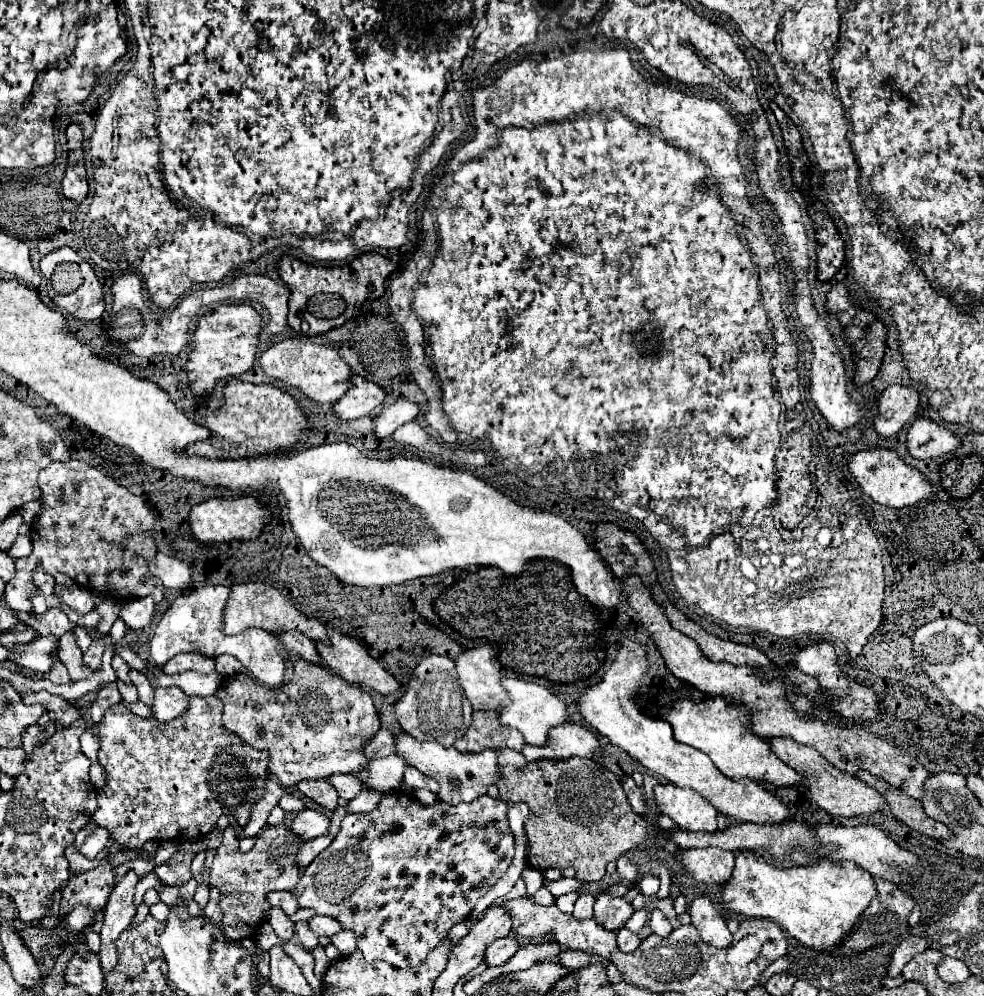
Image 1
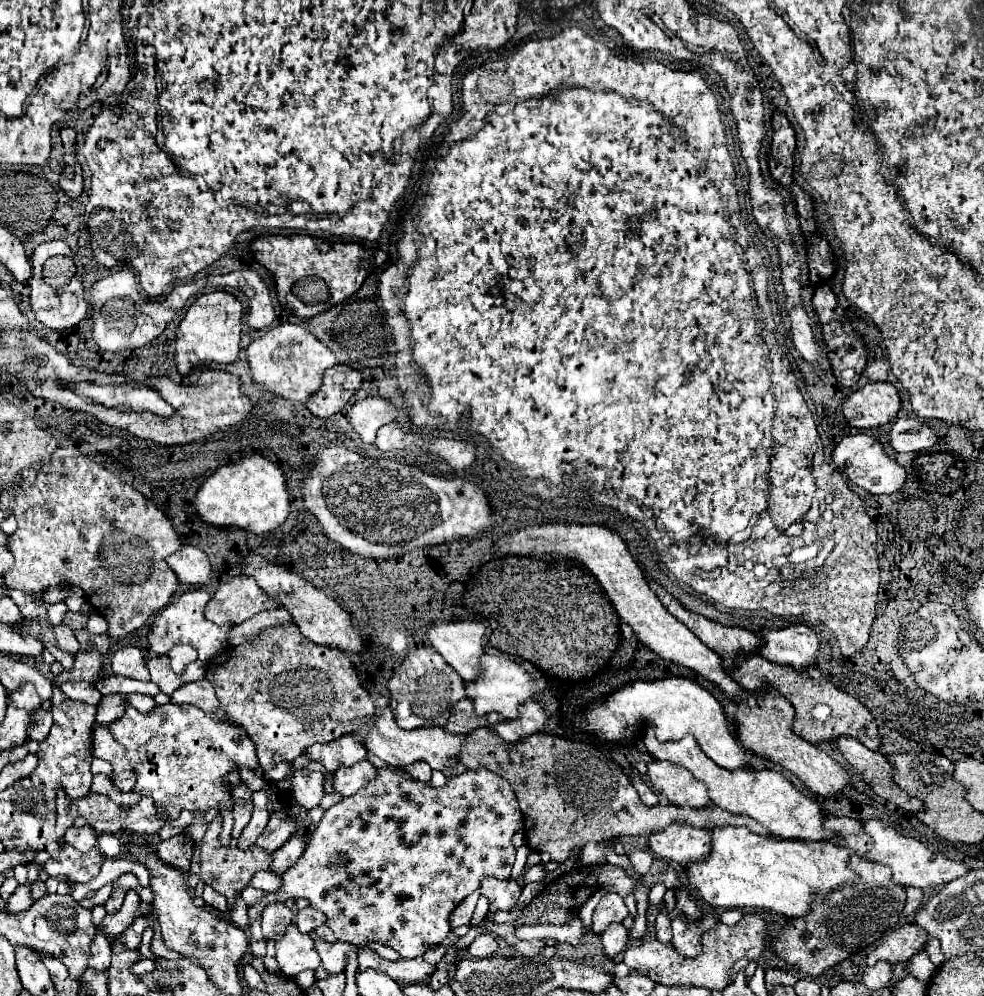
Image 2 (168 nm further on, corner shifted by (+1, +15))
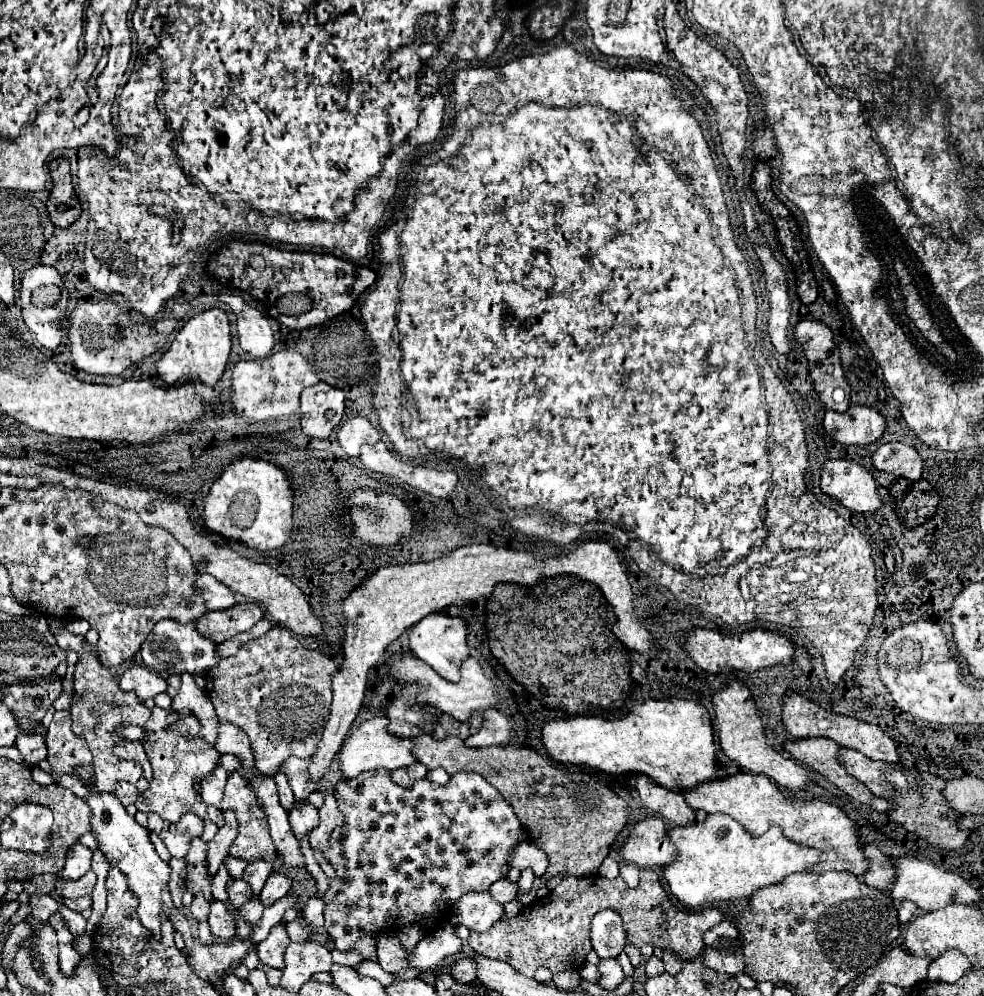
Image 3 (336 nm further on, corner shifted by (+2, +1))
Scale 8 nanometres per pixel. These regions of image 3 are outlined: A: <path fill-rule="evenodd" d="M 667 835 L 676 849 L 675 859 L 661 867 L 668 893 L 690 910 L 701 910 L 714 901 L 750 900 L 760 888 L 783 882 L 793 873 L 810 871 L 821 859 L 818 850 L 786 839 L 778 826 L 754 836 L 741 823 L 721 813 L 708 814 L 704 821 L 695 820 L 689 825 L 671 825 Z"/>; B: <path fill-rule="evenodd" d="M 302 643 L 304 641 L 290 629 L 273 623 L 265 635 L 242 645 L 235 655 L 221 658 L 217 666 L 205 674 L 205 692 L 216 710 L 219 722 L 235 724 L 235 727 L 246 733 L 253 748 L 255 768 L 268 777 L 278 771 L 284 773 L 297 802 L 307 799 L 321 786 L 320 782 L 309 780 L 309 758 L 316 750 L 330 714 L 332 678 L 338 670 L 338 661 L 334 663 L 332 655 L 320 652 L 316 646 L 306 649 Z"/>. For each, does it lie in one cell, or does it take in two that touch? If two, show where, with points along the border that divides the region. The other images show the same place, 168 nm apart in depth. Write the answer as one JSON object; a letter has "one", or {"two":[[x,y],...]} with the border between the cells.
{"A":"one","B":{"two":[[308,758],[291,755],[279,767],[279,770]]}}

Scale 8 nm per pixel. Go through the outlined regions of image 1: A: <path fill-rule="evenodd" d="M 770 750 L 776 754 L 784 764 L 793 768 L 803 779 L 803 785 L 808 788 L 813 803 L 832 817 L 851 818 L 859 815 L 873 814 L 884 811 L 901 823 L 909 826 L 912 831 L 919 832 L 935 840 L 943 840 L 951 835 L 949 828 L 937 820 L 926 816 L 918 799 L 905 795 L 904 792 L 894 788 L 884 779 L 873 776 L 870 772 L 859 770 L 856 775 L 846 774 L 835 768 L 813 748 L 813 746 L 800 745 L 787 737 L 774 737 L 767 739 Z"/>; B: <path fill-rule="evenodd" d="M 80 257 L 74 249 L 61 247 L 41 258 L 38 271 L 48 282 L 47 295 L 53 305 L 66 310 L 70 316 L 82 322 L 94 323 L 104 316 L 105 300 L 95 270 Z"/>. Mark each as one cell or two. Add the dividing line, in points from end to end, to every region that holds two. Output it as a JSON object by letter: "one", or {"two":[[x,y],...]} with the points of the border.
{"A":{"two":[[854,775],[867,785],[873,787],[885,800],[887,807]]},"B":"one"}

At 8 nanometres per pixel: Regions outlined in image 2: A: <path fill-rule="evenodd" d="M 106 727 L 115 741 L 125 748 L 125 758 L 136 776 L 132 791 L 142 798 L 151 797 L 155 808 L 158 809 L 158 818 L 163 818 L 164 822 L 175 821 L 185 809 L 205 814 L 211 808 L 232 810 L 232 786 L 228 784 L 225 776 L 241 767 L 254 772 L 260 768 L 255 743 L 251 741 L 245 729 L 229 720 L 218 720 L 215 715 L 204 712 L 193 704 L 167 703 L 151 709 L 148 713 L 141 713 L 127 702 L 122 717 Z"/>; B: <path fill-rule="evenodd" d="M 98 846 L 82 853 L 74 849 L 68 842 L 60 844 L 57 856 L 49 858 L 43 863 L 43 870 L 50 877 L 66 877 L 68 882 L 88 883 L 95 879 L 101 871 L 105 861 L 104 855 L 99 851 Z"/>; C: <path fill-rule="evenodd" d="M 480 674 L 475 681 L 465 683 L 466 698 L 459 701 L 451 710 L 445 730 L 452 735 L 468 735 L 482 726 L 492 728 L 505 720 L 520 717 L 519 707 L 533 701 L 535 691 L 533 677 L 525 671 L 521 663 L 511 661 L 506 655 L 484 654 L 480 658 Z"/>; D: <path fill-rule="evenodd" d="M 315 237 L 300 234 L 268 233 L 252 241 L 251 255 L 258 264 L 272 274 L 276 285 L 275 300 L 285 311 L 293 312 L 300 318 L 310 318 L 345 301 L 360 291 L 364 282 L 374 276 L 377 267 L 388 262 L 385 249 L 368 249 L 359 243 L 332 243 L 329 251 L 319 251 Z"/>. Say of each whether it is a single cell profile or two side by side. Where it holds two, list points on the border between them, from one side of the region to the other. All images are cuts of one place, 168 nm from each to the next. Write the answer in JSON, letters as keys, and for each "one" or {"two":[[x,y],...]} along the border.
{"A":"one","B":"one","C":{"two":[[466,698],[468,697],[471,700],[473,709],[478,715],[496,711],[506,719]]},"D":"one"}

